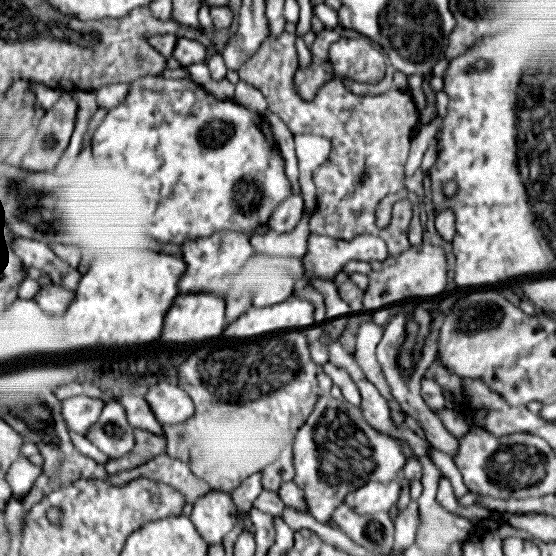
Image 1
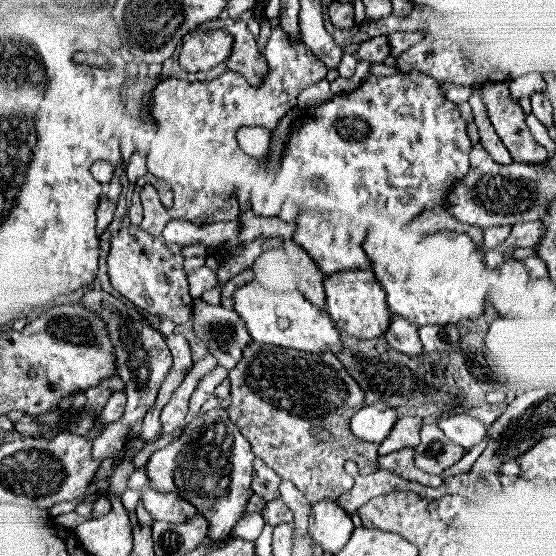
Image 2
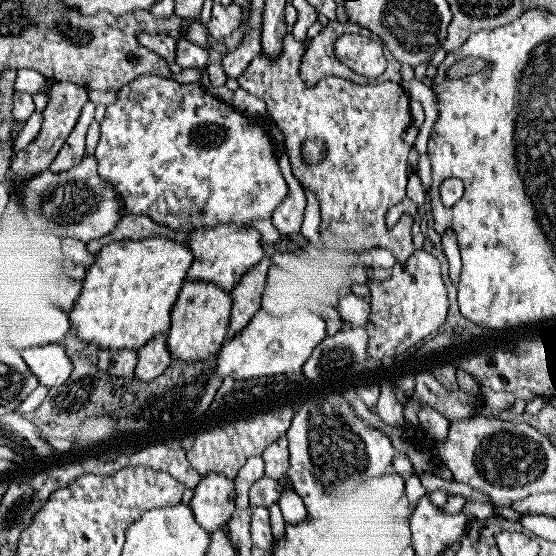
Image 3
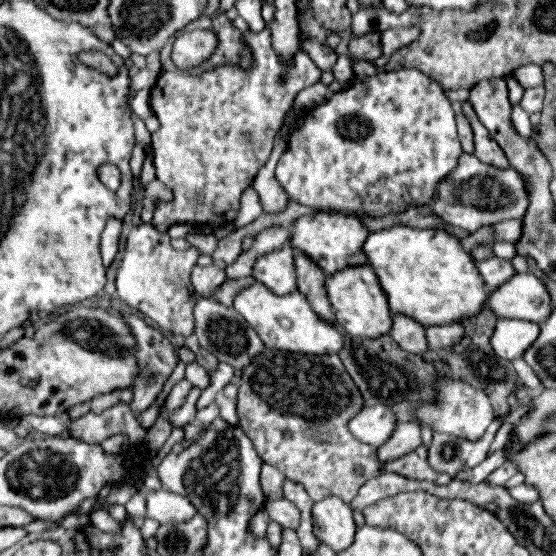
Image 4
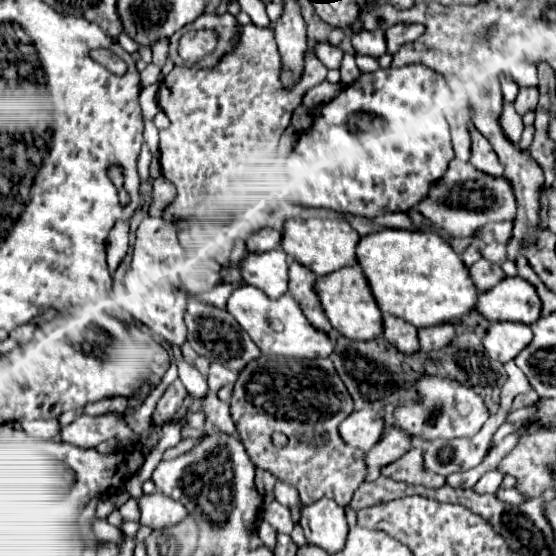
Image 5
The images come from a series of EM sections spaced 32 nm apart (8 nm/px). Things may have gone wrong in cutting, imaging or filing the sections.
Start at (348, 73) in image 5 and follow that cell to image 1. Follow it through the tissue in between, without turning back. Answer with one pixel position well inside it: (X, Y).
(217, 67)

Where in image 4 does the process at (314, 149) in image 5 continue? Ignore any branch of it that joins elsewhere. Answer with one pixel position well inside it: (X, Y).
(411, 142)

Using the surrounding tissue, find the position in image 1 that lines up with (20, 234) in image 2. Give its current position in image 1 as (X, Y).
(531, 256)

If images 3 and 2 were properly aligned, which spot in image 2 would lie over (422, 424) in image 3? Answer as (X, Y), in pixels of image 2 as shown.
(120, 443)

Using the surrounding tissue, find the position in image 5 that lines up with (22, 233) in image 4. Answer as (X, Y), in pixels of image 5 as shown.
(28, 229)

